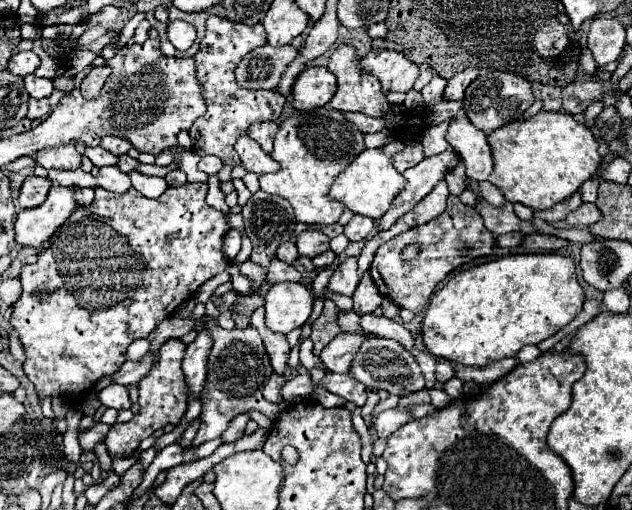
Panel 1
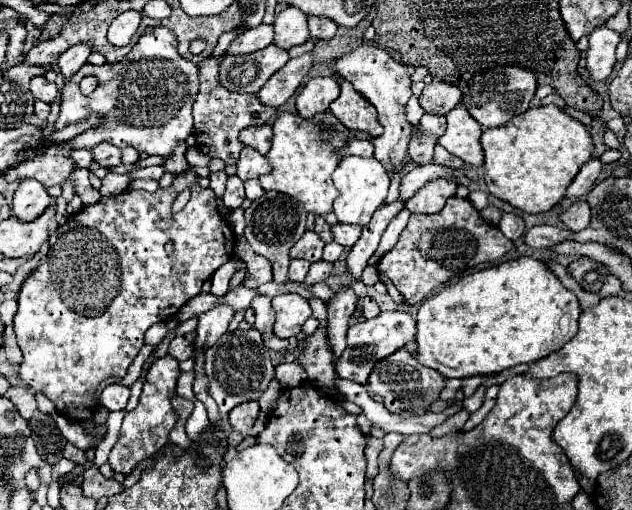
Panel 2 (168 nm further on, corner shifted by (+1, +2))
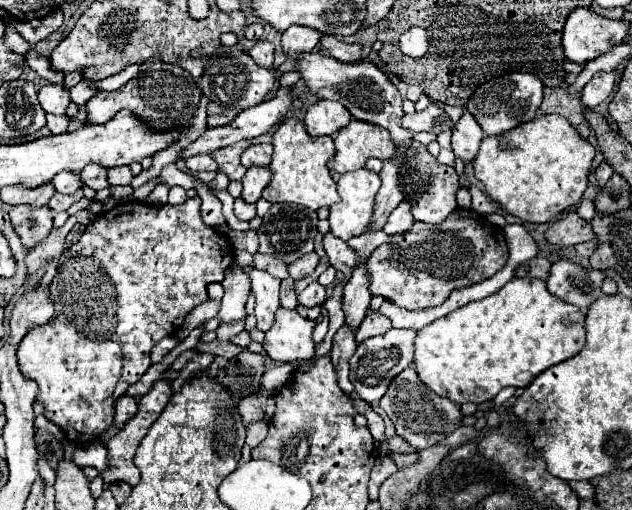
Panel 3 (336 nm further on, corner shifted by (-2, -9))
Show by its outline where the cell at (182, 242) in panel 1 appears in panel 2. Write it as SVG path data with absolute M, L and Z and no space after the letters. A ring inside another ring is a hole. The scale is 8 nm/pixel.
M186 171L174 177L170 187L154 193L124 191L120 195L102 197L98 203L72 215L66 225L50 235L48 257L42 259L38 269L22 285L14 333L24 355L20 379L34 391L44 393L62 415L74 421L92 419L98 407L98 385L106 377L124 377L144 345L144 333L152 325L176 315L188 299L202 291L202 283L232 257L234 233L216 209L214 191L198 187L196 181L198 177ZM184 189L190 189L192 197L174 213L172 203ZM166 243L174 245L170 255L164 249Z

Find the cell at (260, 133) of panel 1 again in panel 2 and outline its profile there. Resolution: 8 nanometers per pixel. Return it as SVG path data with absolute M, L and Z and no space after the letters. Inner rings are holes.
M270 125L248 127L240 133L240 141L246 147L254 147L258 153L266 155L270 151L270 143L272 143L272 127Z

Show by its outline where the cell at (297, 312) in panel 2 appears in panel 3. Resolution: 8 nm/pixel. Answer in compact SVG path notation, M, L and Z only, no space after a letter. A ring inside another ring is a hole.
M279 308L275 324L265 332L265 354L277 362L297 362L315 356L311 340L313 322L301 318L295 310Z

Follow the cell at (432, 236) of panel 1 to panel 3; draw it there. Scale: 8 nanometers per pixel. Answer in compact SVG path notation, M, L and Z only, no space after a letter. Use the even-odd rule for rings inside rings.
M457 208L453 210L441 224L425 224L425 222L415 222L413 228L409 232L403 234L403 238L395 244L387 244L387 246L379 246L371 258L369 258L369 276L371 276L371 294L383 296L391 302L395 302L399 308L405 310L425 310L425 308L433 308L443 304L449 294L453 290L483 282L487 278L491 278L495 272L499 272L509 258L509 250L505 244L505 236L503 230L489 224L485 216L473 212L473 210L463 210Z

